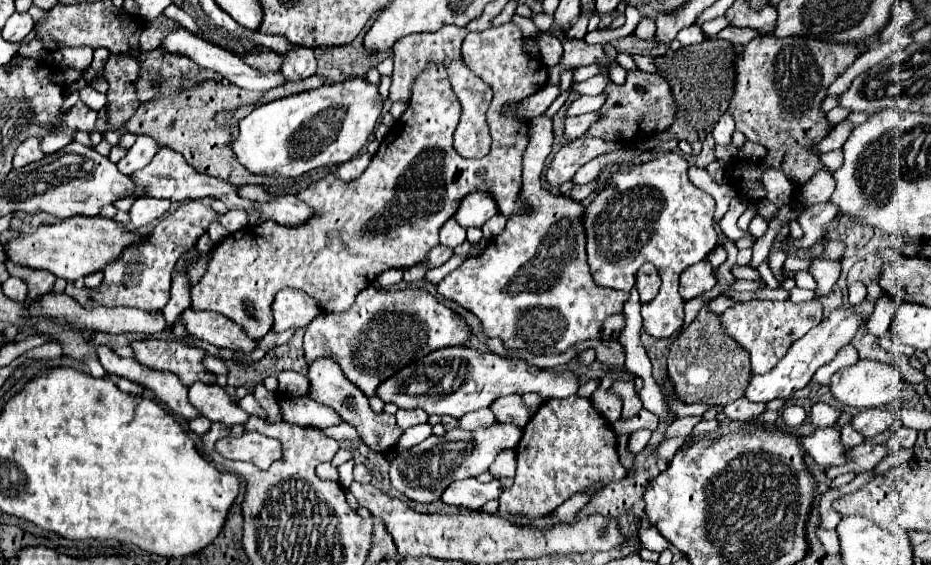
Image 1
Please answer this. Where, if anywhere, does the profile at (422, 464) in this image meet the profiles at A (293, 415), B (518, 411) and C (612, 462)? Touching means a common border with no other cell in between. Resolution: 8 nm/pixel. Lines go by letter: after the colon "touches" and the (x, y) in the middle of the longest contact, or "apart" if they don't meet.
A: apart
B: touches (509, 422)
C: touches (520, 438)

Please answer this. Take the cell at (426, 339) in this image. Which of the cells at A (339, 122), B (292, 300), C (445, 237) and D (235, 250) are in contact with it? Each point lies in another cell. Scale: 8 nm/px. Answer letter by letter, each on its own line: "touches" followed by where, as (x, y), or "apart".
A: apart
B: touches (313, 319)
C: apart
D: touches (350, 306)

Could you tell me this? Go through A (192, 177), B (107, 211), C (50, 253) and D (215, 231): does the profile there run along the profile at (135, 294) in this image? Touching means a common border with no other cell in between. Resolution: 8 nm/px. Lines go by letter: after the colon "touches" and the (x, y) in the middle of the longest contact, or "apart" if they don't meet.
A: touches (190, 199)
B: apart
C: touches (121, 251)
D: touches (210, 222)

